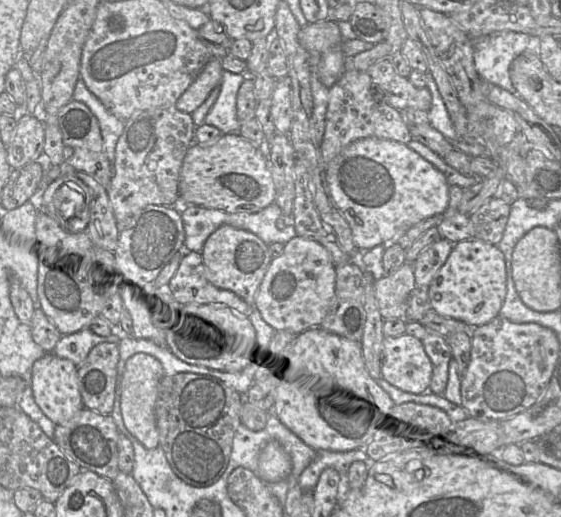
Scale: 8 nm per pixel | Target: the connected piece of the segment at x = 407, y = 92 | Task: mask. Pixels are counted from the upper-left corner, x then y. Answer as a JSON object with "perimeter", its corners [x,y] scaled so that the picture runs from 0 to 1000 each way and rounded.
{"perimeter":[[[692,114],[660,128],[658,147],[672,184],[701,209],[718,215],[727,209],[765,215],[770,199],[766,176],[742,170],[727,151],[713,147]]]}

